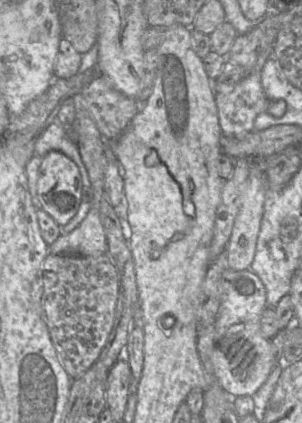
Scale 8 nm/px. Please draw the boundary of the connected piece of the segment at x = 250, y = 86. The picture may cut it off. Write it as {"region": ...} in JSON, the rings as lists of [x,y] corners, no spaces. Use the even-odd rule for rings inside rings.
{"region":[[[267,29],[261,40],[259,54],[255,66],[228,93],[216,93],[215,102],[222,135],[227,137],[243,137],[254,130],[255,118],[263,112],[273,117],[282,117],[286,112],[286,102],[283,100],[270,101],[267,99],[261,84],[261,71],[265,62],[274,58],[274,44],[279,30]]]}

